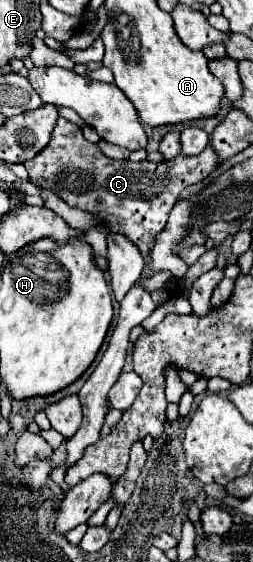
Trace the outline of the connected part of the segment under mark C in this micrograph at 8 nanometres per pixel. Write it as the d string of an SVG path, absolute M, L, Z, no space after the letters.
M58 117L50 143L34 159L28 159L24 167L36 187L58 193L70 207L100 215L110 229L118 229L130 237L146 259L146 253L154 245L154 237L166 225L168 213L178 195L184 187L202 183L208 175L212 175L218 163L220 161L210 147L196 157L178 155L176 159L164 163L152 163L148 159L138 163L114 161L106 157L96 143L86 141L78 125Z

